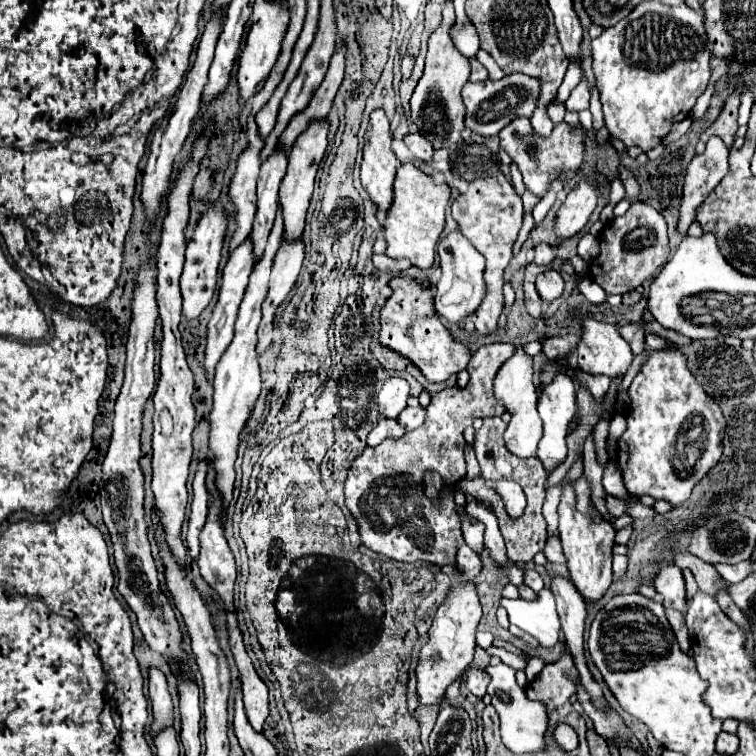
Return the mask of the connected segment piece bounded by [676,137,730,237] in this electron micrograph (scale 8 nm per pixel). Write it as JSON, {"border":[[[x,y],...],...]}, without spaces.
{"border":[[[712,137],[706,143],[706,151],[702,155],[696,155],[690,165],[686,167],[686,177],[684,177],[684,191],[680,197],[680,219],[676,225],[678,235],[686,237],[688,227],[692,225],[696,217],[696,209],[700,203],[714,191],[718,181],[728,173],[730,165],[730,149],[726,147],[720,137]]]}

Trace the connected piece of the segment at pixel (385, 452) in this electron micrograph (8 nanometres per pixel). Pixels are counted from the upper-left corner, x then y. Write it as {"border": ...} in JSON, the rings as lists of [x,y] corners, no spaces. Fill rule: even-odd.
{"border":[[[512,343],[482,345],[468,363],[470,381],[466,387],[446,387],[432,395],[432,403],[426,407],[424,425],[408,431],[400,439],[386,439],[382,445],[366,447],[352,463],[344,485],[344,499],[358,521],[362,543],[368,549],[404,563],[428,561],[440,567],[456,563],[456,551],[464,543],[460,521],[432,521],[432,507],[428,509],[430,521],[410,521],[410,515],[416,517],[418,511],[422,517],[422,503],[432,503],[422,489],[426,471],[436,471],[446,485],[456,485],[466,475],[464,429],[470,427],[476,417],[484,419],[504,413],[502,405],[494,399],[492,379],[512,353]]]}

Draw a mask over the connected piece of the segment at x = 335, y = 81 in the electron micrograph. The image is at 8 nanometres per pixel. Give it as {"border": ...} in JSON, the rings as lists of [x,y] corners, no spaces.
{"border":[[[342,41],[340,47],[334,51],[328,73],[322,81],[322,85],[314,91],[314,97],[310,99],[310,105],[306,109],[302,109],[302,113],[298,113],[298,117],[290,119],[290,125],[286,127],[286,131],[280,137],[280,143],[286,151],[290,151],[290,147],[294,145],[296,137],[306,129],[306,125],[312,119],[324,119],[332,107],[334,95],[344,79],[344,67],[346,67],[346,43]]]}

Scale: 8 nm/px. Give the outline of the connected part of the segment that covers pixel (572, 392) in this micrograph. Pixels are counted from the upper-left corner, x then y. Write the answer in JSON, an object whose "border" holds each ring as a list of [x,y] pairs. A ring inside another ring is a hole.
{"border":[[[558,373],[552,383],[544,385],[540,391],[538,399],[538,413],[540,419],[544,421],[544,435],[538,445],[538,457],[542,459],[546,471],[550,473],[556,465],[560,465],[566,459],[566,435],[568,435],[568,425],[576,415],[576,385],[574,379],[566,373]]]}

